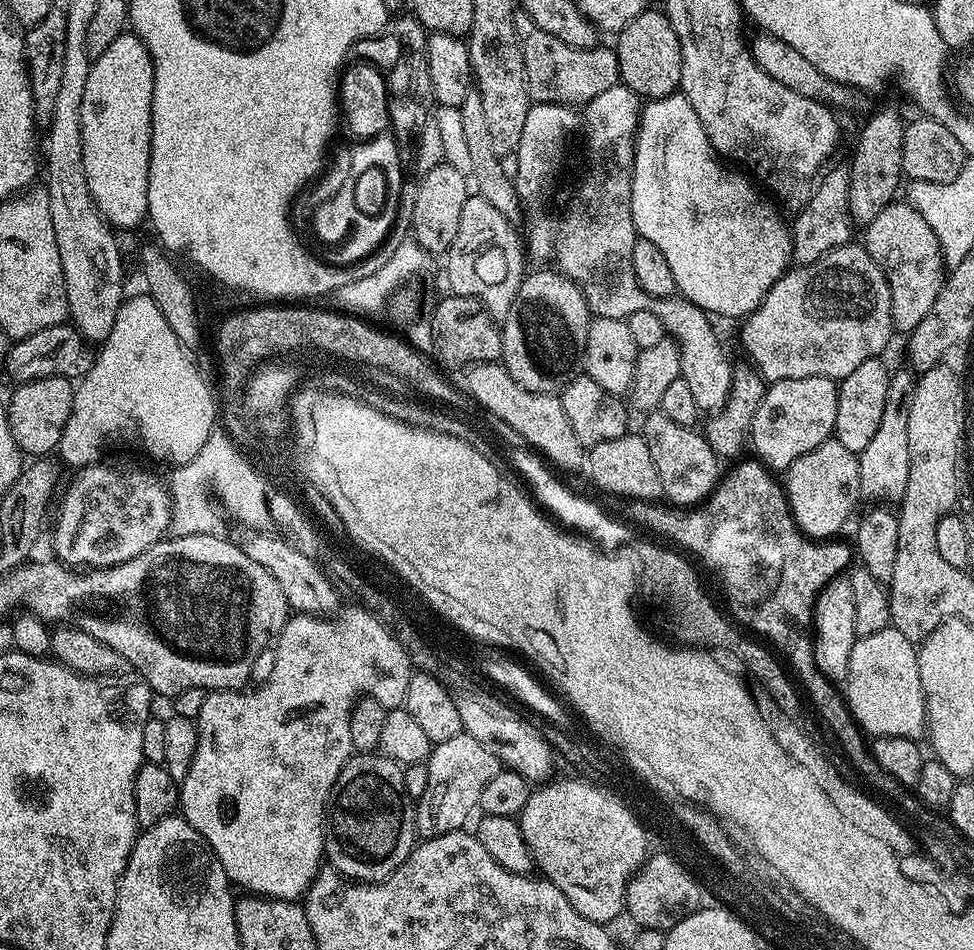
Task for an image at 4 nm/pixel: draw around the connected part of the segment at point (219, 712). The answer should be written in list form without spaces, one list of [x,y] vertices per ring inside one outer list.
[[[348,606],[343,610],[337,611],[331,618],[325,618],[323,616],[306,616],[303,614],[289,615],[288,621],[284,623],[284,629],[281,630],[279,636],[275,637],[274,648],[276,644],[276,657],[272,660],[272,669],[268,672],[268,681],[265,682],[261,688],[256,688],[253,692],[249,690],[212,690],[207,693],[202,702],[202,710],[199,716],[196,717],[194,723],[197,730],[196,738],[196,753],[194,758],[190,762],[190,770],[186,774],[186,778],[179,781],[178,787],[180,790],[180,803],[178,805],[179,815],[184,817],[184,820],[190,826],[194,826],[194,830],[198,830],[198,834],[203,840],[208,843],[208,847],[211,848],[212,853],[218,858],[218,862],[222,862],[222,870],[226,870],[229,881],[237,889],[242,889],[245,893],[251,894],[255,897],[267,897],[270,900],[286,900],[286,901],[299,901],[303,897],[304,893],[308,891],[308,888],[312,884],[312,879],[316,877],[317,872],[322,867],[322,861],[325,859],[326,853],[324,851],[324,838],[326,835],[326,809],[328,807],[328,796],[332,793],[332,787],[334,782],[338,778],[338,774],[342,770],[342,766],[354,755],[354,749],[352,747],[352,735],[350,734],[350,718],[352,717],[352,707],[356,705],[357,700],[365,696],[373,696],[376,701],[381,704],[386,710],[399,708],[404,703],[406,698],[406,690],[410,686],[410,678],[413,674],[413,668],[411,666],[410,658],[407,656],[407,652],[399,642],[396,641],[395,634],[392,629],[379,621],[378,618],[371,616],[364,608],[357,606]]]

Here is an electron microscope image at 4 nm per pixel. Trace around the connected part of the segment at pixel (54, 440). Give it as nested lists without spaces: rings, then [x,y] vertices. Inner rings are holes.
[[[47,376],[13,387],[6,411],[12,437],[21,453],[32,458],[44,458],[60,447],[62,430],[66,430],[66,418],[70,418],[74,384],[67,376]]]

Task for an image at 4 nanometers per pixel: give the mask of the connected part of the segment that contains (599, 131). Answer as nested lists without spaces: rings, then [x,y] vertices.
[[[621,83],[610,86],[610,90],[602,90],[598,98],[583,105],[582,130],[584,126],[584,136],[588,139],[588,169],[560,225],[559,222],[555,225],[555,267],[580,286],[593,317],[627,320],[634,310],[643,308],[650,310],[650,314],[658,314],[665,333],[680,346],[680,379],[690,386],[690,394],[701,413],[711,414],[726,402],[732,389],[734,368],[728,365],[716,341],[709,313],[679,295],[646,294],[634,278],[632,251],[638,237],[630,194],[641,107],[641,97]]]

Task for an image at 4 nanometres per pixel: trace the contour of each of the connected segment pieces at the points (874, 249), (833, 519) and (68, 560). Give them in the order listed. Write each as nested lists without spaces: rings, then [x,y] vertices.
[[[907,202],[887,204],[882,214],[870,221],[863,232],[862,246],[870,258],[874,258],[888,283],[893,329],[901,334],[913,332],[918,322],[926,318],[930,306],[934,306],[946,276],[938,238],[934,238],[934,230],[930,230],[926,218],[922,218],[922,214]]]
[[[834,438],[802,454],[786,470],[786,495],[792,517],[801,532],[813,538],[832,538],[848,520],[852,503],[860,496],[860,462],[857,453],[846,450]]]
[[[104,463],[83,465],[60,500],[52,548],[55,559],[73,570],[130,562],[130,558],[165,539],[172,527],[172,497],[165,481],[163,484],[144,468],[115,468]]]

